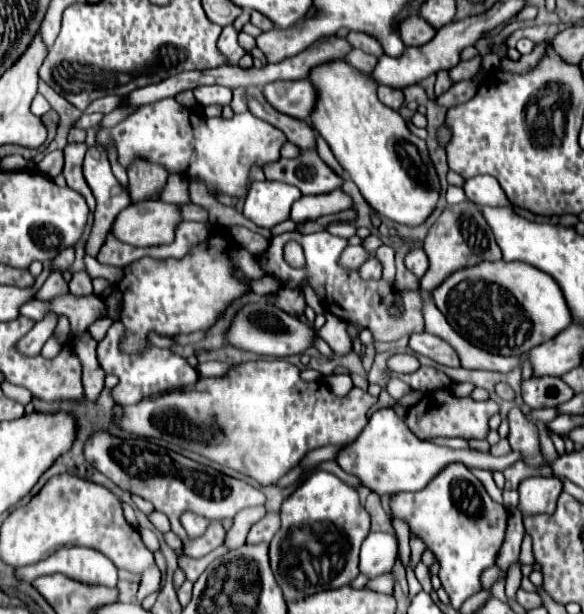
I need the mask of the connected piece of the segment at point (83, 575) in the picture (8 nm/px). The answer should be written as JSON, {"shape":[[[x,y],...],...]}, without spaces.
{"shape":[[[64,547],[56,551],[56,555],[16,571],[16,575],[26,581],[34,581],[46,573],[62,573],[82,583],[106,585],[110,588],[115,588],[118,583],[116,565],[104,553],[88,547]]]}

